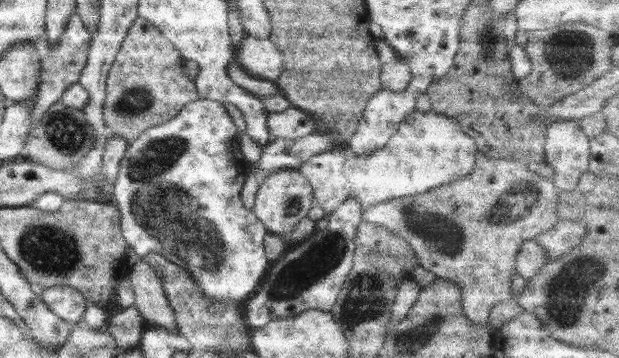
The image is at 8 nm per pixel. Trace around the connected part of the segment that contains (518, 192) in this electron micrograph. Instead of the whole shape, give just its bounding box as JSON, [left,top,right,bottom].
[362,151,560,326]

